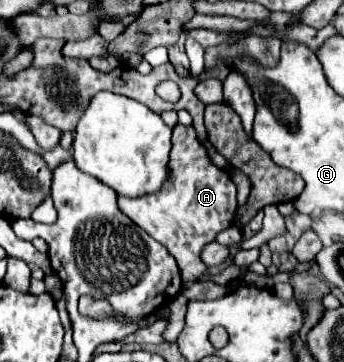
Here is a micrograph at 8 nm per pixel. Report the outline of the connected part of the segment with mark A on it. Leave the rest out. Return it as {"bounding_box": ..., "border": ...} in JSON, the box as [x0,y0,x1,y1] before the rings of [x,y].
{"bounding_box":[118,125,236,281],"border":[[[176,125],[170,149],[170,181],[156,193],[126,199],[118,195],[118,207],[138,227],[142,227],[152,239],[162,243],[178,263],[182,281],[196,281],[206,273],[206,265],[200,259],[204,245],[212,243],[216,235],[234,225],[236,217],[236,187],[226,171],[212,165],[206,149],[196,139],[194,127]]]}

